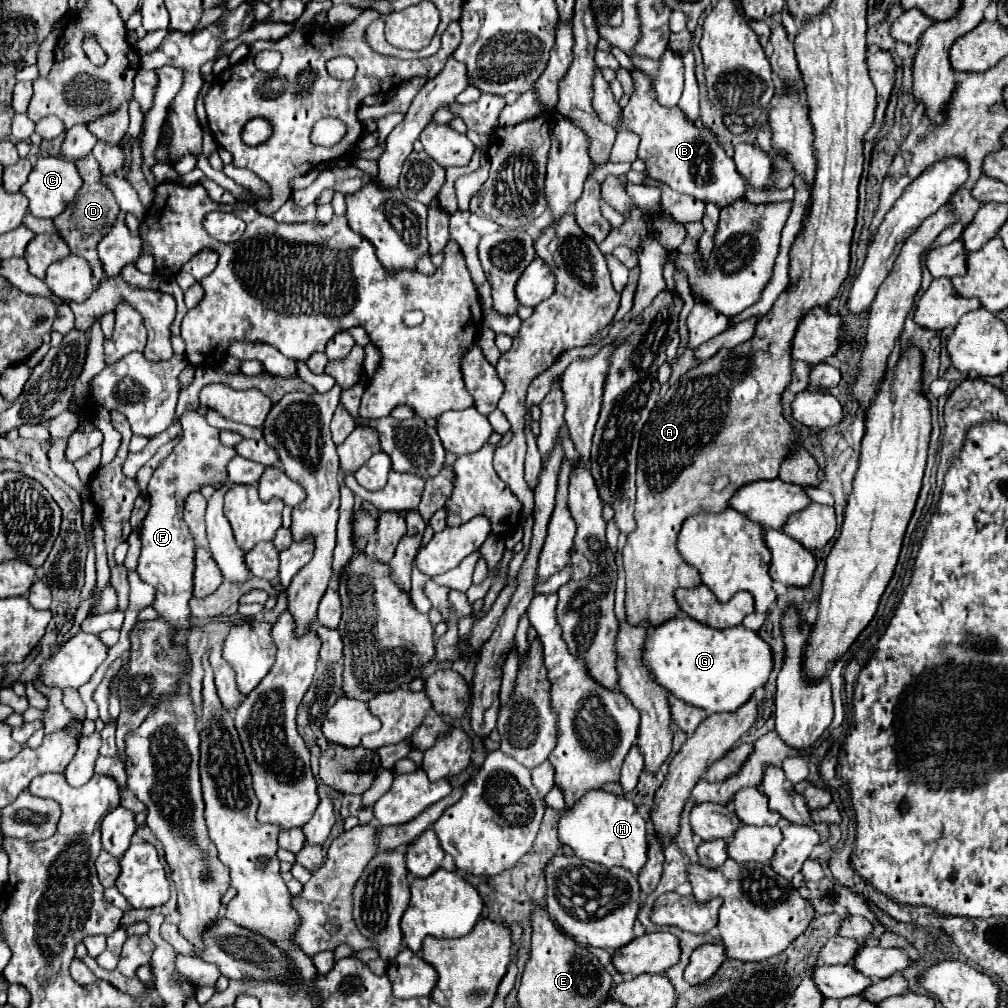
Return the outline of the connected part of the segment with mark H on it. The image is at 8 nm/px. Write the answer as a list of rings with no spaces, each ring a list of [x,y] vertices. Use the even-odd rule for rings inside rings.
[[[602,789],[586,793],[576,807],[566,809],[560,815],[558,823],[558,837],[564,845],[568,845],[578,857],[592,857],[588,861],[596,861],[604,867],[624,867],[634,877],[638,877],[640,869],[648,861],[648,833],[646,833],[646,821],[638,813],[636,805],[624,797],[616,797],[612,793],[606,793]],[[608,845],[604,853],[594,853],[596,847]]]

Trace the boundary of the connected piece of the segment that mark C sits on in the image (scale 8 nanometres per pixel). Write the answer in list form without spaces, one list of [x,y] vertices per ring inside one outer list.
[[[40,157],[22,193],[30,201],[30,213],[42,219],[54,219],[74,199],[80,189],[80,175],[74,163],[60,157]]]

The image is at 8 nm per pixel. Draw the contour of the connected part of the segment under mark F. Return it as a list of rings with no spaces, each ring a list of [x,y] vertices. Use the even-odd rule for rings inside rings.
[[[186,411],[180,417],[182,439],[172,453],[154,471],[147,487],[150,508],[142,522],[142,555],[138,561],[138,575],[144,583],[154,585],[154,609],[176,627],[176,641],[186,643],[188,631],[188,601],[192,599],[193,573],[196,547],[188,527],[184,525],[183,508],[186,498],[202,485],[222,487],[228,481],[226,465],[236,457],[236,449],[222,445],[218,429],[210,427],[196,411]]]

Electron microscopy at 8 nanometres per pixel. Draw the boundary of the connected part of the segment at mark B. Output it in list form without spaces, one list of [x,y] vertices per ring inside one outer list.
[[[632,65],[630,75],[634,79],[634,93],[624,107],[624,123],[628,131],[634,131],[640,137],[638,157],[646,161],[650,177],[678,193],[714,203],[720,209],[742,199],[748,181],[736,171],[732,157],[726,155],[716,133],[710,127],[698,125],[696,121],[688,119],[680,107],[660,105],[656,101],[652,77],[646,75],[642,69]]]

